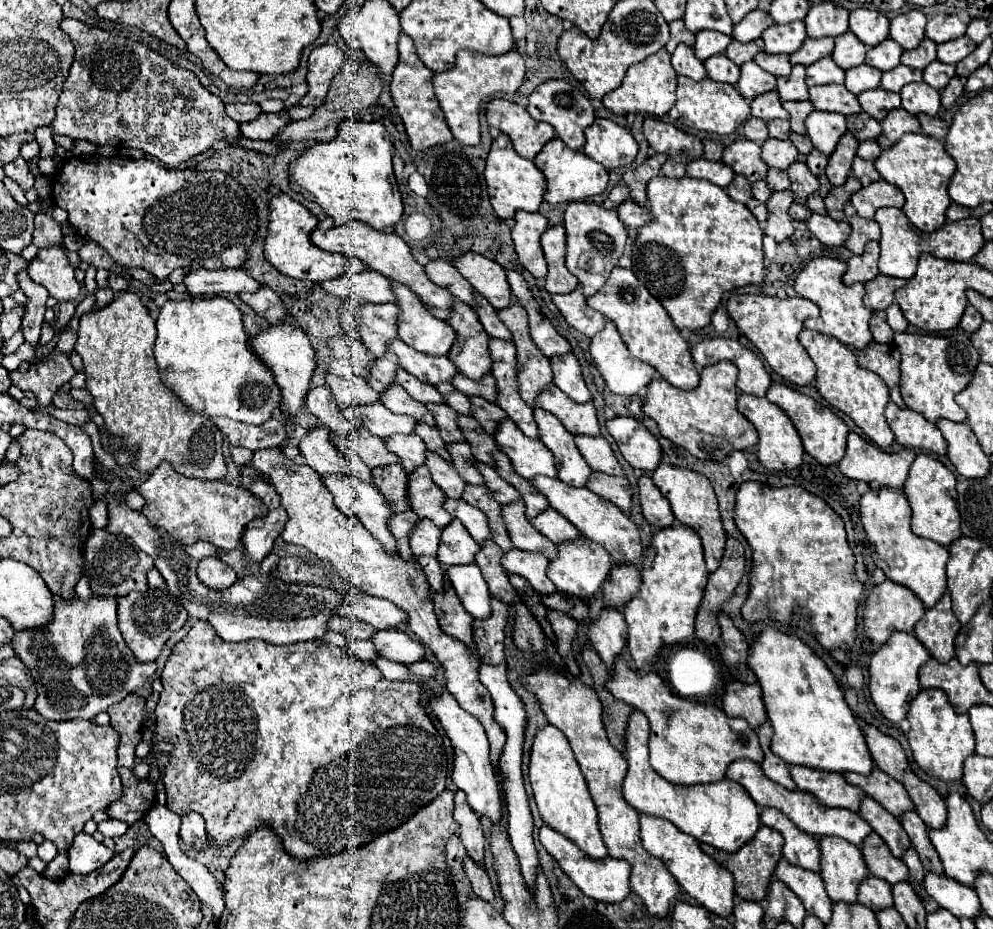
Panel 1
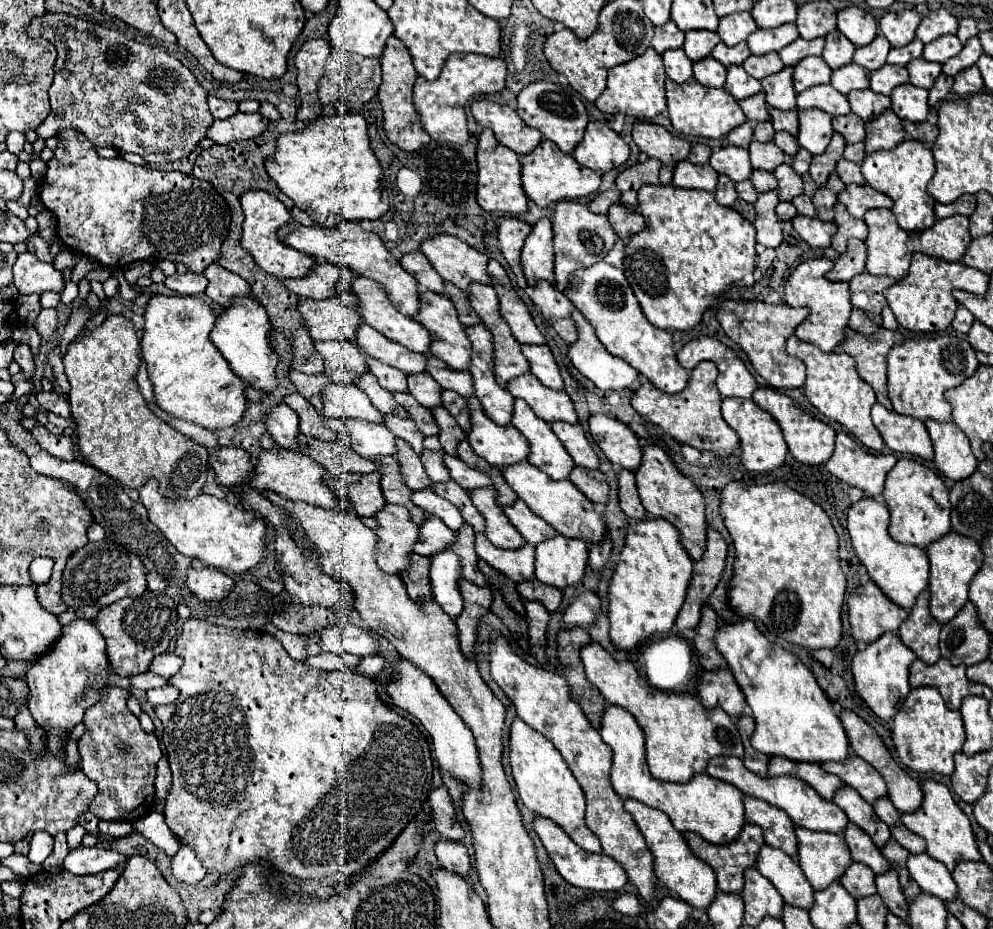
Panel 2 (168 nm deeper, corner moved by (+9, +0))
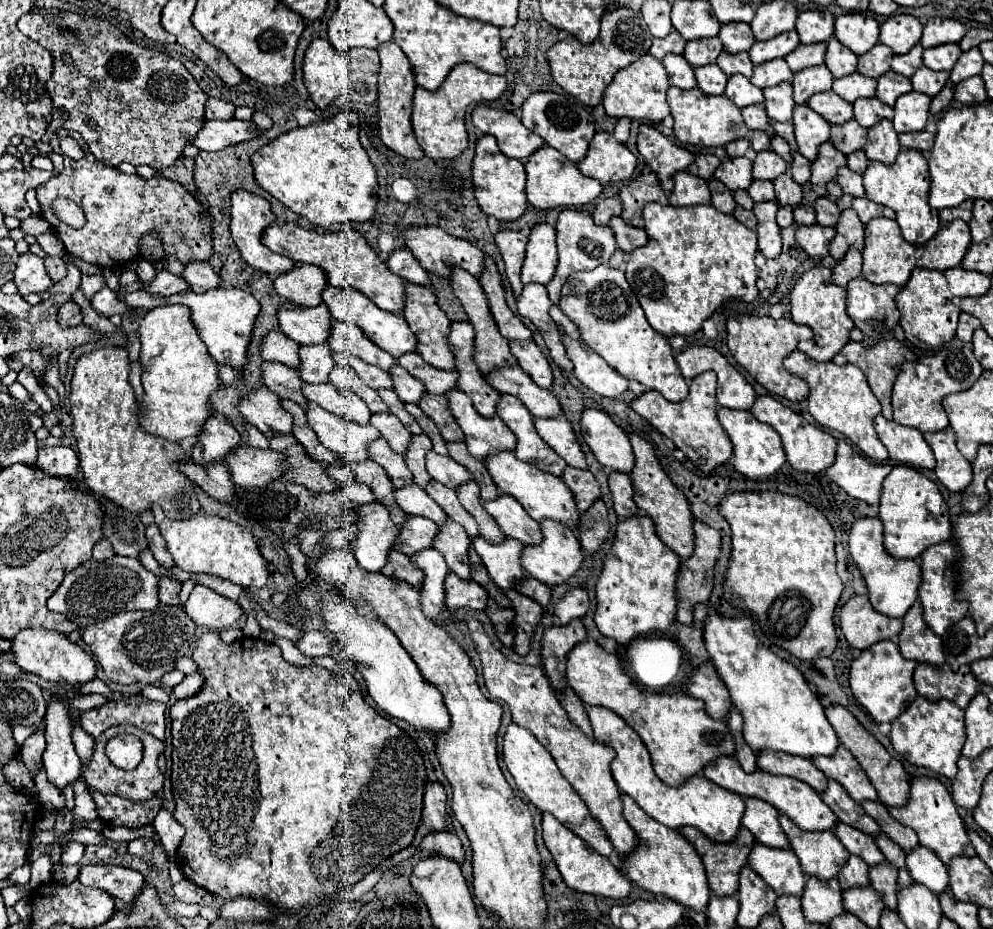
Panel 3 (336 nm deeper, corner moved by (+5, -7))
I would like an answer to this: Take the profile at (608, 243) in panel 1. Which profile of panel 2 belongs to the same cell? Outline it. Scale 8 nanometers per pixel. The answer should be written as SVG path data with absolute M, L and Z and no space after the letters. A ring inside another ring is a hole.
M558 201L556 211L554 211L554 247L556 247L556 261L554 261L554 275L556 283L554 287L558 291L566 289L566 279L574 269L590 267L608 255L608 251L616 243L616 233L608 223L606 215L596 215L592 213L586 205L574 203L574 201Z

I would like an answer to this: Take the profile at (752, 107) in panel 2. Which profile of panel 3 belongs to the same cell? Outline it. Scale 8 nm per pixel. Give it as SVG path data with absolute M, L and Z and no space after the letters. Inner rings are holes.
M752 104L752 106L742 108L742 116L750 130L764 130L768 136L774 136L774 128L766 116L764 104Z

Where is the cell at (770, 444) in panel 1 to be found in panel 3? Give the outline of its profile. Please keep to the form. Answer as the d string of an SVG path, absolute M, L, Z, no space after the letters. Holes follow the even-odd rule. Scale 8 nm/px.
M720 408L718 420L732 440L732 446L734 446L732 464L742 476L746 476L750 480L760 480L760 478L768 478L768 476L776 474L782 468L782 464L786 462L786 456L784 456L784 448L780 444L780 436L778 436L778 432L774 432L774 428L756 420L748 410Z

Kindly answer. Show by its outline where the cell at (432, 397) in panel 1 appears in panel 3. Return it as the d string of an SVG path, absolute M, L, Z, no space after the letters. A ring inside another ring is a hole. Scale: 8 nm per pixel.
M334 352L334 360L338 366L350 366L352 370L358 372L358 376L374 390L380 390L380 388L392 388L392 376L376 366L370 366L366 362L362 362L360 358L352 356L352 354L338 354Z

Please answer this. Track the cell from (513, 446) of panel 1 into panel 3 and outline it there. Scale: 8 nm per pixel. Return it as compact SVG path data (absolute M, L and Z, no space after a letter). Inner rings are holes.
M452 390L448 394L448 400L450 410L466 436L466 446L472 456L486 460L496 452L514 450L514 432L510 432L506 424L498 420L498 416L480 416L470 404L470 398L462 390Z

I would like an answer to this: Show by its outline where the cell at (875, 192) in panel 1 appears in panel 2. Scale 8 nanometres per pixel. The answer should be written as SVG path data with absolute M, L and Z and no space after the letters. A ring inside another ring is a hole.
M848 185L842 193L838 193L838 201L844 203L852 217L864 217L868 209L874 207L892 207L892 199L888 195L870 189L868 185Z

